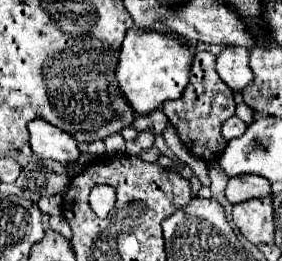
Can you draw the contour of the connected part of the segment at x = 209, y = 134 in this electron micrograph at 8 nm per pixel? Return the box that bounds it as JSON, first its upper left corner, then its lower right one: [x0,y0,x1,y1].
[163,53,235,161]

